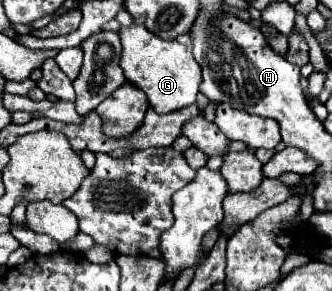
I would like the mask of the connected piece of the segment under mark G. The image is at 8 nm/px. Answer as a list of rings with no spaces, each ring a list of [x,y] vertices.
[[[130,25],[120,29],[122,39],[122,59],[120,67],[124,71],[124,77],[128,83],[144,91],[148,105],[156,113],[170,113],[178,111],[182,107],[188,107],[196,101],[198,85],[200,85],[200,65],[194,61],[190,51],[190,35],[180,35],[178,39],[158,39],[156,35],[150,35],[140,25]]]

